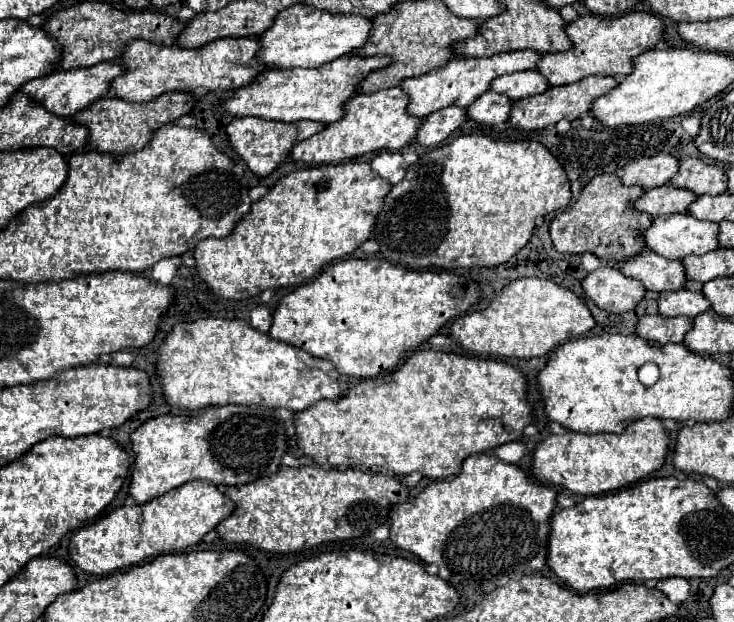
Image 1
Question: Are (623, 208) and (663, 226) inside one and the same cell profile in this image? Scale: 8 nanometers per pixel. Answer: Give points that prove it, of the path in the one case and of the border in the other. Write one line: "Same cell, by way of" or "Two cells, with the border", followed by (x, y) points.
Two cells, with the border (646, 249), (646, 244), (640, 237), (651, 226), (654, 217)

